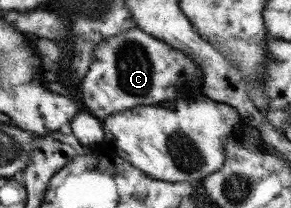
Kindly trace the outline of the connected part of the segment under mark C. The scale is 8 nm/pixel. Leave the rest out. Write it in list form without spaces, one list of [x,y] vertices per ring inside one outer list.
[[[136,26],[102,39],[90,56],[92,61],[76,88],[79,88],[85,109],[101,120],[135,106],[184,99],[201,88],[202,72],[190,57],[143,33]]]

